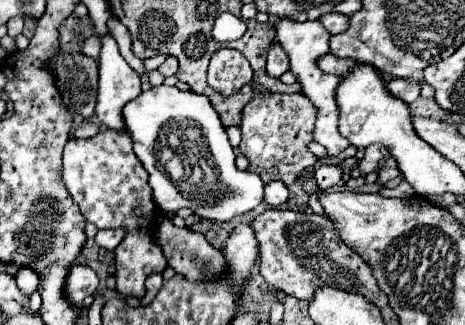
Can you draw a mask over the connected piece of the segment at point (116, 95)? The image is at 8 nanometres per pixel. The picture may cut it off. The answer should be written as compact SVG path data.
M102 36L102 52L100 52L100 60L98 60L98 68L100 68L100 82L98 82L98 102L96 102L96 116L98 120L112 130L122 130L126 132L126 124L122 122L122 106L126 106L126 102L138 98L138 94L142 92L140 88L140 78L138 74L126 64L126 60L120 56L118 52L118 44L112 36Z

